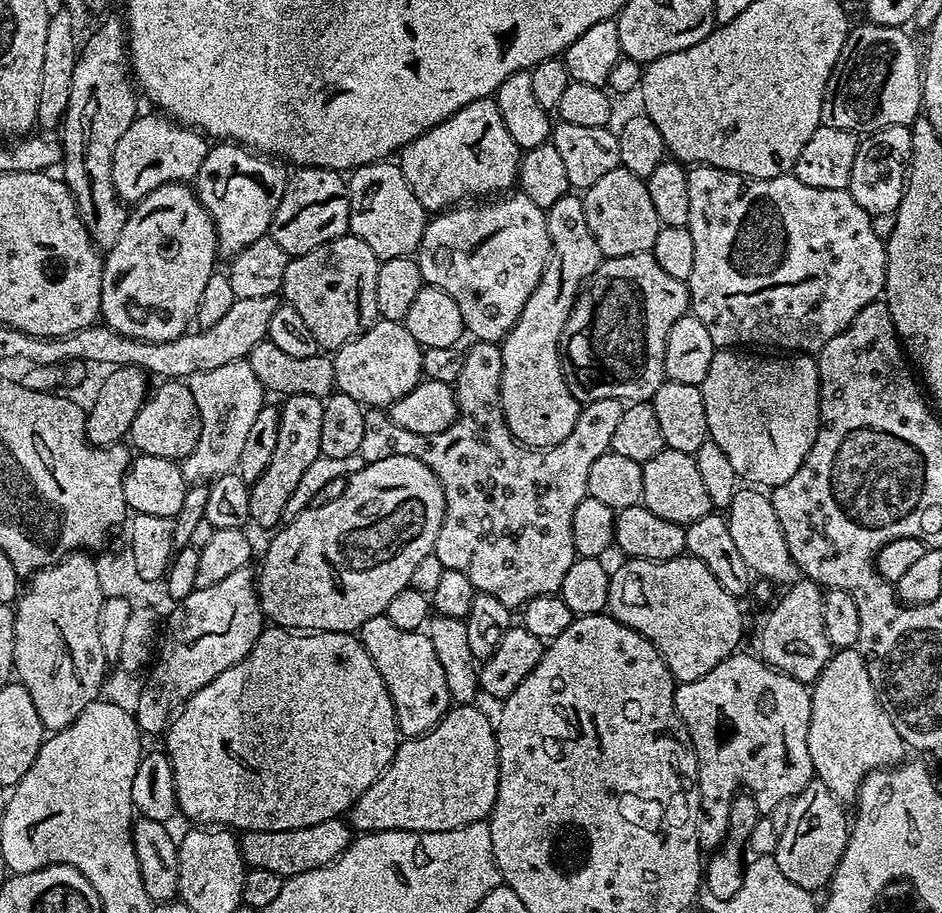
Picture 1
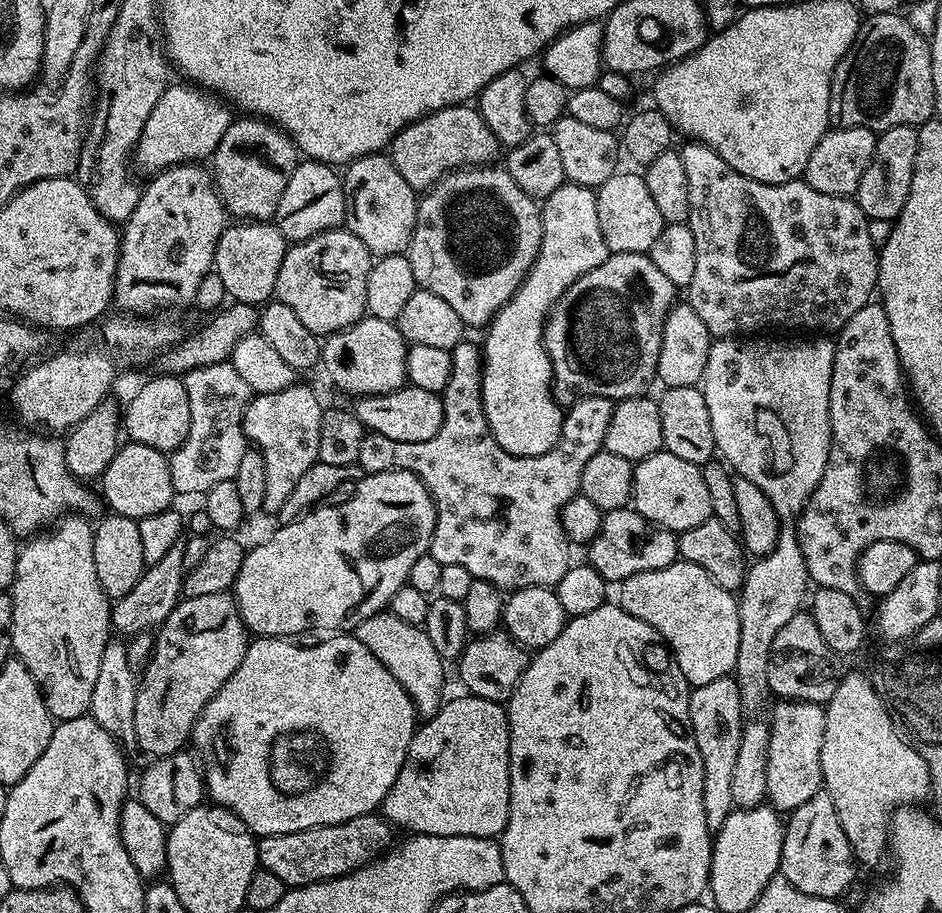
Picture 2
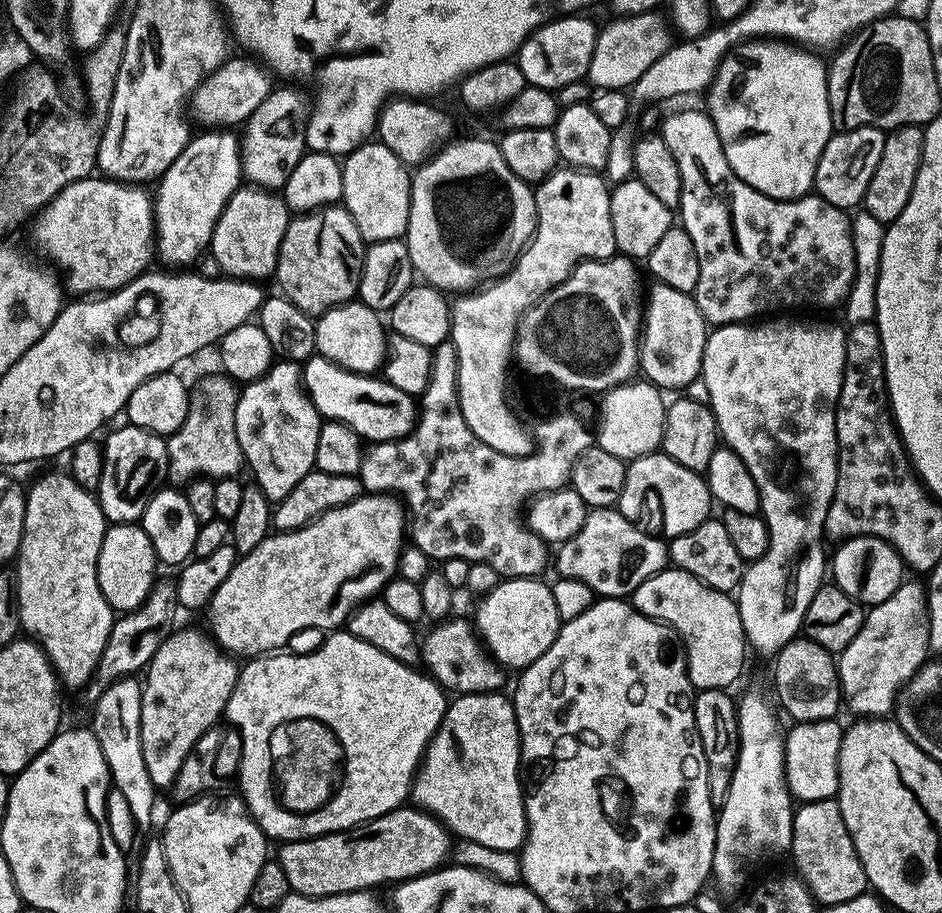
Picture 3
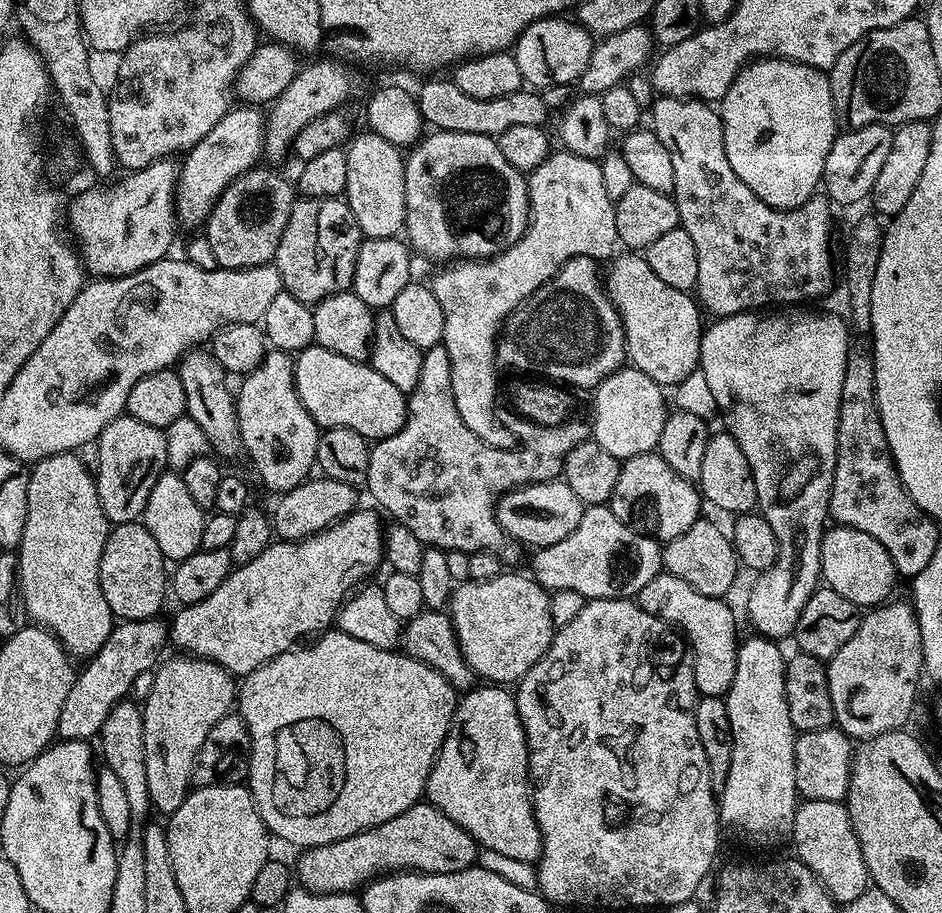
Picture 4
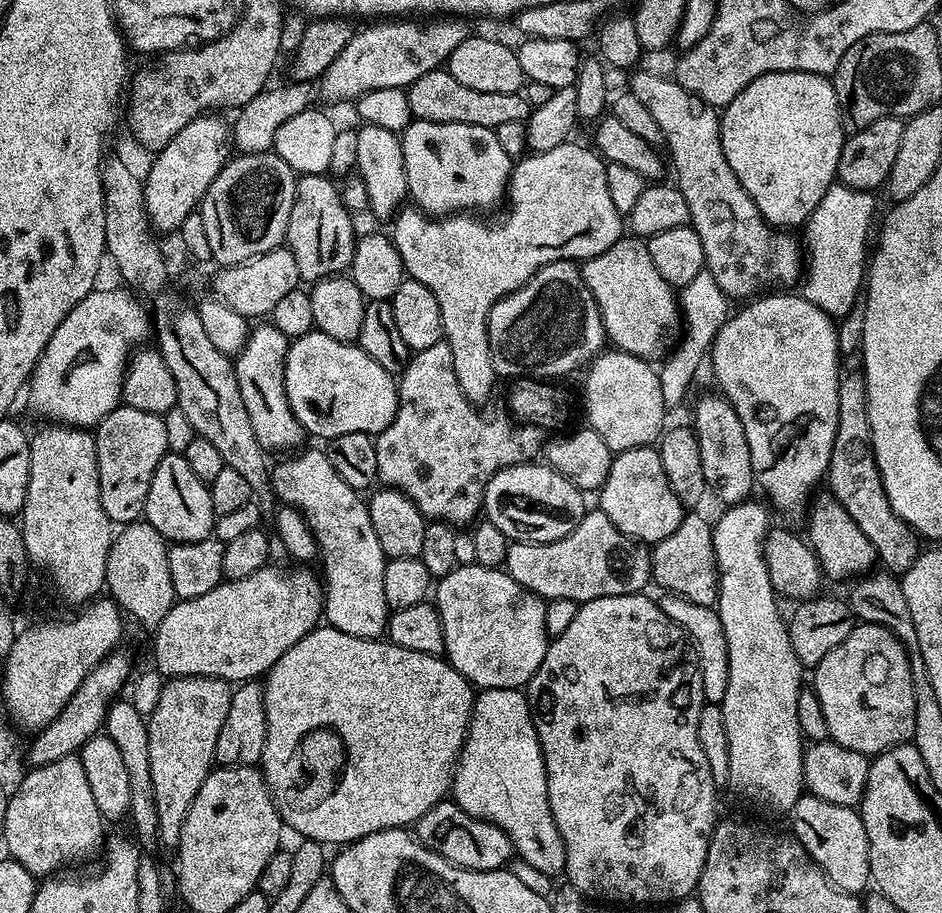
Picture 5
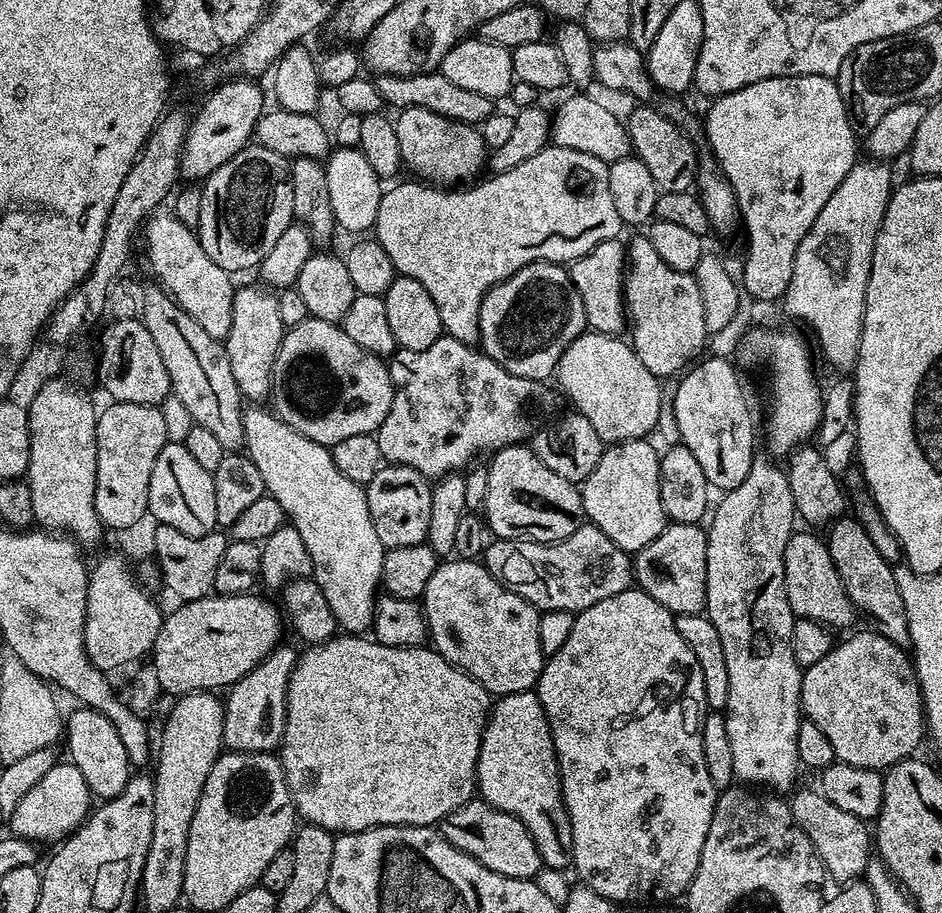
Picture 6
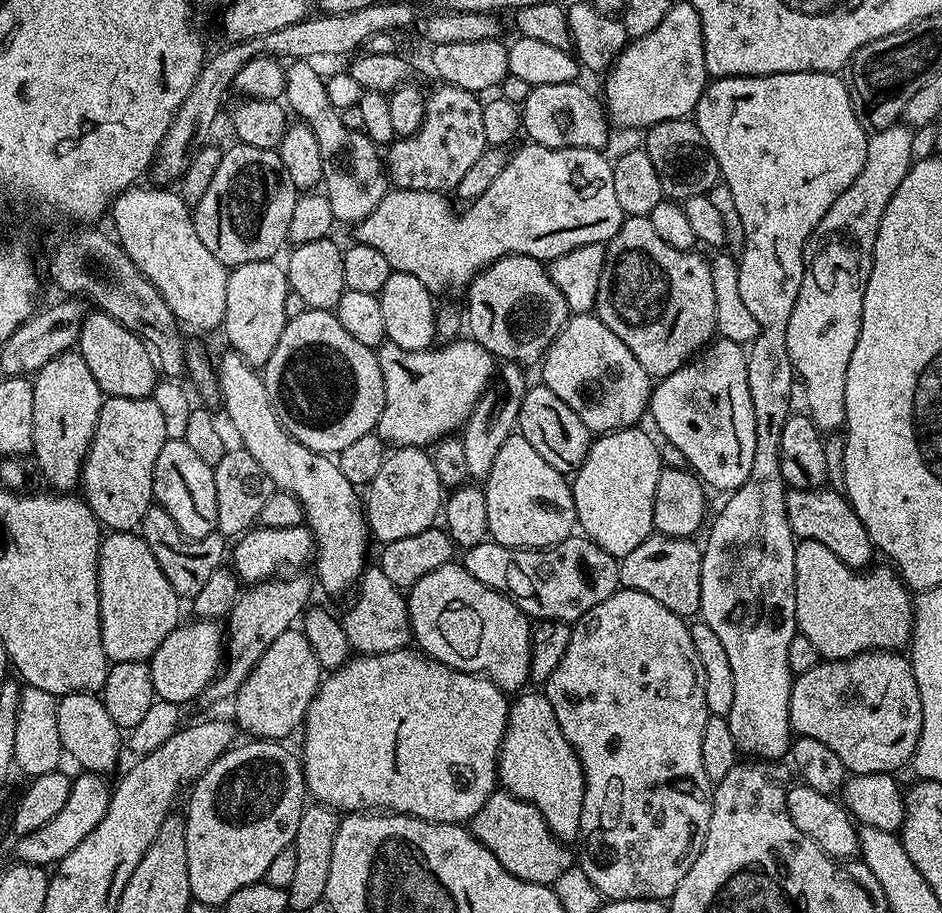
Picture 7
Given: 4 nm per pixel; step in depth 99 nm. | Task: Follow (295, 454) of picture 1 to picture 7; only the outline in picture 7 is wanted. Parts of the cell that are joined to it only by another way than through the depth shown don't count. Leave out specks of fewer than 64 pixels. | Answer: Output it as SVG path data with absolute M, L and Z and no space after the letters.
M271 259L235 265L226 282L226 314L222 333L228 339L227 347L257 370L270 362L270 354L274 354L274 346L278 346L278 338L282 338L282 330L289 321L286 314L286 294L290 291L288 274L276 263L275 259Z

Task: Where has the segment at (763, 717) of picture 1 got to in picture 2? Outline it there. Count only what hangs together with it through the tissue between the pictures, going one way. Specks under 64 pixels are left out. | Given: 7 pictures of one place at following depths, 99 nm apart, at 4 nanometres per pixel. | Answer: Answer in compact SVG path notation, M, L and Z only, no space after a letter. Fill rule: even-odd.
M731 675L718 678L714 682L693 687L688 697L692 738L702 754L704 767L704 793L702 806L706 814L706 826L709 833L720 831L722 822L726 822L730 811L730 780L734 770L735 759L738 758L741 719L739 692L736 681ZM802 700L784 702L778 714L771 717L766 774L767 799L777 810L791 810L802 806L816 792L821 791L820 759L826 730L824 708L819 704L805 704Z

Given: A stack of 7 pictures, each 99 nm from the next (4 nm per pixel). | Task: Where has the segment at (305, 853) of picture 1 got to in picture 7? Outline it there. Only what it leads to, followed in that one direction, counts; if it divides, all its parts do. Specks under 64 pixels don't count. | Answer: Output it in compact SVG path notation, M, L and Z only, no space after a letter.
M492 792L490 798L486 798L486 806L472 816L470 831L475 840L482 842L486 850L490 850L490 854L494 854L514 878L522 878L522 882L555 886L558 878L574 867L572 852L568 849L571 847L552 833L546 818L542 818L529 800L509 792Z

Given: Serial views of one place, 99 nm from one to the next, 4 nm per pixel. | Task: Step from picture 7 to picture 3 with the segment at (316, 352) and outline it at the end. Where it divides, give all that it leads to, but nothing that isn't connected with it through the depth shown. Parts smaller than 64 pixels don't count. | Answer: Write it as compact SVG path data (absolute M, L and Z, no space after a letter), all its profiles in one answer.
M314 354L303 365L302 379L308 395L312 397L312 404L324 420L340 420L349 424L365 441L401 440L418 423L417 401L398 390L398 386L388 383L387 379L348 372L319 354Z

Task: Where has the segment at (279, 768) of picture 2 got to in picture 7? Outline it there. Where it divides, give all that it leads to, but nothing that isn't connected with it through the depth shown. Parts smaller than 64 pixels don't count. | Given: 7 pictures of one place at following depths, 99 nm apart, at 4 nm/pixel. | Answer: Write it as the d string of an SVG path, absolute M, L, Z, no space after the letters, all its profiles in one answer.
M411 647L394 650L390 654L357 655L355 658L349 659L348 663L343 664L341 668L329 671L321 679L320 689L314 694L308 712L304 715L302 763L307 795L313 801L323 804L325 808L333 809L340 814L360 814L365 809L383 810L388 814L416 816L420 820L429 820L435 824L463 825L465 822L471 821L472 816L478 814L478 810L482 810L482 806L486 806L486 798L490 798L490 794L497 791L500 747L508 726L509 707L510 700L506 693L494 682L487 680L485 676L451 668Z

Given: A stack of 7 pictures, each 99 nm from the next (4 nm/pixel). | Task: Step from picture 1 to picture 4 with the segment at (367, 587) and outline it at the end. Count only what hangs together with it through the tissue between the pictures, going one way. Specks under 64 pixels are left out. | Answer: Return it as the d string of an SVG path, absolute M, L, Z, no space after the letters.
M357 510L351 512L344 519L336 521L335 524L331 524L329 528L324 528L318 534L308 536L305 540L281 540L277 539L275 542L269 544L266 550L262 550L262 554L258 554L258 558L254 558L246 564L242 564L233 567L232 571L228 573L228 576L222 582L222 586L218 586L218 590L214 590L214 594L210 594L210 598L202 598L202 602L197 604L185 604L179 610L173 620L170 620L170 640L173 644L176 643L181 653L190 656L199 656L201 660L212 660L218 666L222 666L226 671L231 672L233 677L243 678L249 676L254 670L258 670L258 666L262 666L266 662L270 662L278 654L283 652L293 651L294 645L303 636L311 637L313 634L320 634L329 627L328 624L337 619L340 611L341 604L348 599L350 593L361 582L367 581L368 576L375 570L379 564L385 563L384 558L384 533L386 531L385 525L380 525L380 520L372 512L363 512L363 510Z

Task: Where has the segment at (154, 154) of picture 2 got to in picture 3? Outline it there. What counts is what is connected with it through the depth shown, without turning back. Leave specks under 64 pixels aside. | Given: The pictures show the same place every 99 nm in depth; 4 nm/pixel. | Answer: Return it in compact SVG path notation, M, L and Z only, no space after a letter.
M225 59L191 93L192 112L198 123L205 124L202 125L205 129L228 130L233 127L231 124L243 125L248 116L254 114L254 110L258 110L258 106L262 106L262 102L268 97L269 75L257 63L232 59Z

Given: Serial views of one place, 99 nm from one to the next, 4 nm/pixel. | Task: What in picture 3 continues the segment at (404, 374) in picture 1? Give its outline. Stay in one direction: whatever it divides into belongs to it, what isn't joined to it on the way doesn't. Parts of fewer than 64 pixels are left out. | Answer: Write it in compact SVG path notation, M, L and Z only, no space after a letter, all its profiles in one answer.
M359 302L331 308L316 320L316 352L348 372L379 373L384 368L390 352L390 336L386 331L385 321L383 324L380 320L383 320L381 313Z

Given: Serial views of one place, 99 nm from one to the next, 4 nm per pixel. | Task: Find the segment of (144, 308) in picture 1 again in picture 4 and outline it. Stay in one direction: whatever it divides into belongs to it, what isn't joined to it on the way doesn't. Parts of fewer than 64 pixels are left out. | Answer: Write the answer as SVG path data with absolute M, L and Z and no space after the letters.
M256 106L233 107L196 145L188 149L176 181L176 218L181 225L196 228L205 223L216 200L243 172L261 163L266 116Z

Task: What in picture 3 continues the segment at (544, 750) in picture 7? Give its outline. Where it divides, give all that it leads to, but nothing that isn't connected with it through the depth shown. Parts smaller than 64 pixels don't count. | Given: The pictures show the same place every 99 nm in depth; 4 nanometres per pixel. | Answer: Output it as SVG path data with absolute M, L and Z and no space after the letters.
M469 692L455 698L457 700L453 699L444 712L412 778L411 803L420 811L435 816L453 837L461 836L461 841L515 853L526 834L515 703L500 692Z

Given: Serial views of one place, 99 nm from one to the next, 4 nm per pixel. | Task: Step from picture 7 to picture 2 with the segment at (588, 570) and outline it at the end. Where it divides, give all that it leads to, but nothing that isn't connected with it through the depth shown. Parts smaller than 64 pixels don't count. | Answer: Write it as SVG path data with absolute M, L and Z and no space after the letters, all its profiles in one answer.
M631 507L619 508L613 512L603 513L598 534L591 544L587 545L586 560L594 570L598 570L598 574L602 574L604 580L623 582L639 572L658 570L675 564L678 559L677 539L677 533L649 524Z

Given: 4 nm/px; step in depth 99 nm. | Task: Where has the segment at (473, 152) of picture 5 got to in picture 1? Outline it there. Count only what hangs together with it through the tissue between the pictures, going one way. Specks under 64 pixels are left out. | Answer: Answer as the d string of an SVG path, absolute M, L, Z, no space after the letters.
M523 194L512 195L505 195L498 204L489 206L488 217L484 220L489 236L477 248L464 252L464 216L459 212L459 207L452 206L435 213L425 223L420 247L414 253L416 263L422 266L425 285L446 290L446 294L458 302L465 329L473 332L475 339L480 342L500 342L508 335L508 331L518 322L530 294L534 294L548 264L548 257L552 254L545 209L534 206L534 202Z

